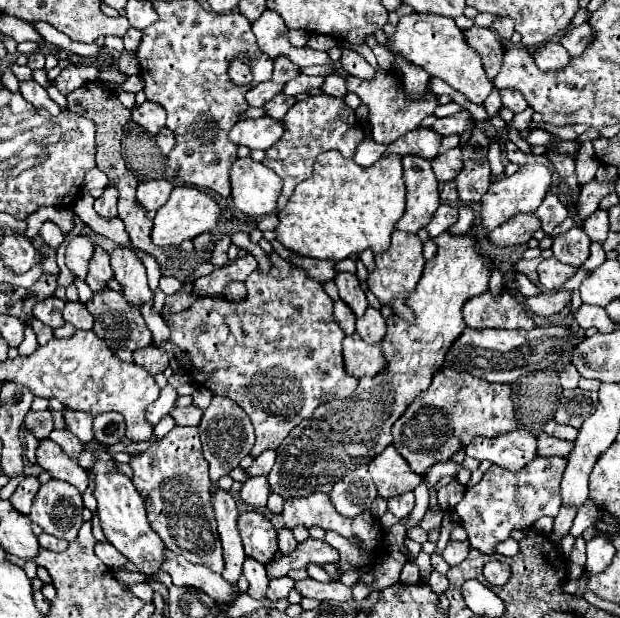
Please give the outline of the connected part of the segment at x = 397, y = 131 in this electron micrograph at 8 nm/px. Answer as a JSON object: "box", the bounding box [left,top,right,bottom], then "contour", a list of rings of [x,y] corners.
{"box":[347,70,437,144],"contour":[[[379,70],[377,76],[373,80],[359,80],[357,76],[349,76],[347,78],[347,90],[355,92],[363,104],[369,106],[369,120],[373,124],[373,140],[377,140],[379,144],[391,144],[393,140],[405,136],[409,130],[415,130],[419,126],[421,120],[433,116],[437,104],[437,96],[433,92],[429,92],[427,96],[419,98],[417,102],[409,102],[407,100],[407,92],[403,88],[403,82],[399,78],[399,74],[395,70]]]}

